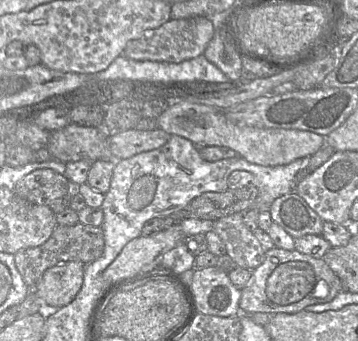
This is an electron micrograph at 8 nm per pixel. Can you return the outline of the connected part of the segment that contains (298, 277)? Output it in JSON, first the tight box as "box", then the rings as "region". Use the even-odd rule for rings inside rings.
{"box":[240,247,341,313],"region":[[[278,247],[265,252],[265,259],[252,270],[251,280],[241,290],[240,313],[296,313],[305,307],[332,301],[341,291],[340,278],[323,258],[314,258],[294,250]]]}

